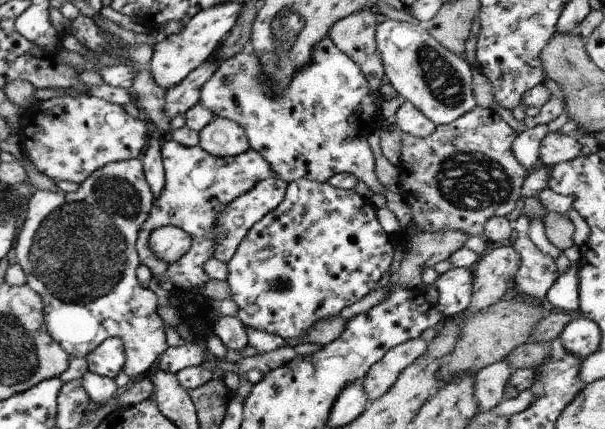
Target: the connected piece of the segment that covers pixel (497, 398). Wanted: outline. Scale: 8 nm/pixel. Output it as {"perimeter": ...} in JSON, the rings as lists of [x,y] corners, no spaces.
{"perimeter":[[[504,359],[474,374],[474,394],[480,411],[491,411],[505,399],[504,387],[513,372],[511,364]]]}

